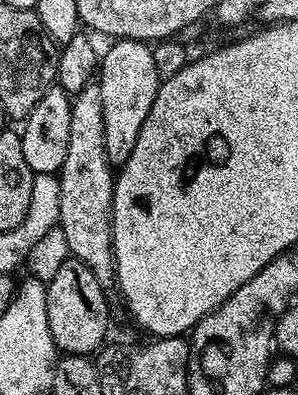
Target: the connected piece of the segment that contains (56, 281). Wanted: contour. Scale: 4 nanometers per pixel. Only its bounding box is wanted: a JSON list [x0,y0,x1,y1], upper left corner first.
[47,259,109,355]

